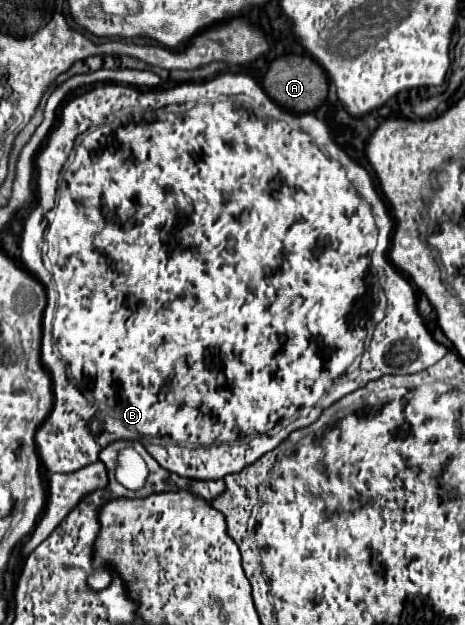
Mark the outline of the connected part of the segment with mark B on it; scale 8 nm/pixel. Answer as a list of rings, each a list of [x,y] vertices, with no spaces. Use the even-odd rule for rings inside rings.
[[[225,72],[209,81],[181,83],[167,90],[149,89],[148,91],[141,91],[141,89],[137,89],[137,87],[129,87],[129,99],[127,99],[127,87],[125,87],[125,85],[119,85],[119,83],[103,83],[103,85],[97,85],[97,87],[93,87],[91,91],[87,91],[87,93],[83,93],[83,95],[79,95],[79,97],[73,97],[73,99],[63,107],[61,119],[59,119],[57,125],[51,129],[45,147],[39,152],[37,159],[35,159],[35,167],[38,172],[37,200],[24,221],[19,246],[21,259],[25,268],[29,269],[29,272],[33,273],[35,277],[39,277],[39,281],[43,283],[44,287],[47,287],[47,306],[43,316],[41,362],[47,367],[45,369],[51,373],[51,383],[53,383],[53,411],[51,411],[51,415],[45,419],[45,423],[37,429],[35,443],[37,443],[39,457],[41,457],[41,461],[43,461],[43,465],[45,465],[45,469],[47,469],[49,473],[73,473],[73,471],[79,471],[79,469],[83,469],[83,467],[87,467],[87,465],[99,461],[99,453],[101,453],[107,445],[111,445],[113,441],[119,441],[119,439],[127,439],[127,441],[141,441],[143,447],[149,451],[149,455],[155,457],[157,463],[159,463],[163,469],[171,471],[171,473],[177,473],[177,475],[187,477],[187,479],[207,479],[207,481],[223,479],[223,477],[229,475],[229,473],[239,473],[239,471],[243,471],[247,465],[253,465],[259,457],[263,457],[265,453],[273,451],[275,447],[279,447],[279,445],[289,437],[291,431],[311,425],[311,423],[323,413],[325,407],[329,407],[329,405],[335,403],[335,401],[339,401],[339,399],[347,395],[347,393],[351,393],[351,391],[355,391],[355,389],[359,389],[359,387],[367,385],[369,381],[375,381],[375,379],[379,379],[379,377],[383,377],[383,375],[421,373],[421,371],[425,371],[427,367],[431,367],[433,363],[437,363],[439,359],[443,359],[443,357],[447,355],[447,351],[449,351],[445,345],[437,343],[437,341],[433,339],[433,335],[427,331],[425,321],[423,321],[423,317],[421,317],[421,313],[419,313],[419,309],[417,309],[415,289],[411,287],[409,279],[407,279],[405,275],[401,275],[401,273],[391,265],[391,261],[389,261],[389,255],[387,255],[387,253],[389,253],[391,231],[393,231],[393,227],[395,227],[395,221],[393,221],[393,217],[391,217],[391,213],[389,213],[389,209],[387,209],[387,205],[385,205],[385,201],[383,201],[383,197],[381,197],[381,193],[379,193],[379,189],[377,189],[377,185],[373,183],[373,177],[369,175],[369,171],[365,171],[359,163],[355,163],[355,161],[333,141],[329,127],[327,127],[319,117],[315,117],[315,113],[293,115],[293,113],[283,111],[283,107],[271,103],[271,98],[265,93],[263,87],[248,74]],[[305,131],[311,133],[311,135],[315,135],[315,141],[313,141],[313,137],[307,135]],[[371,253],[373,253],[373,265],[375,265],[375,267],[381,267],[381,269],[385,271],[385,277],[387,277],[387,283],[385,283],[387,313],[385,313],[385,319],[383,319],[381,323],[377,323],[377,327],[375,327],[375,321],[373,321],[373,307],[375,307],[375,301],[373,301],[371,289],[367,289],[367,281],[371,279]],[[373,327],[375,327],[375,337],[373,337],[371,345],[367,347],[367,351],[363,351],[363,349],[365,349],[367,333],[369,333]],[[359,355],[361,355],[361,365],[359,365],[359,369],[347,373],[349,365],[351,365]],[[321,399],[323,399],[323,407],[317,407],[317,401],[321,401]]]

